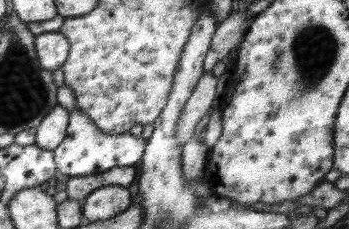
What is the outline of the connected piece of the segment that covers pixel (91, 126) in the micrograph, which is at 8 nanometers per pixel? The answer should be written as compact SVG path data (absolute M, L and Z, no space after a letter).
M64 84L59 88L60 105L70 111L70 128L66 140L55 150L55 157L59 171L70 177L105 173L118 166L134 165L144 156L146 139L139 135L136 137L130 132L124 134L108 134L96 127L91 118L88 118L77 108L77 96L71 86Z

